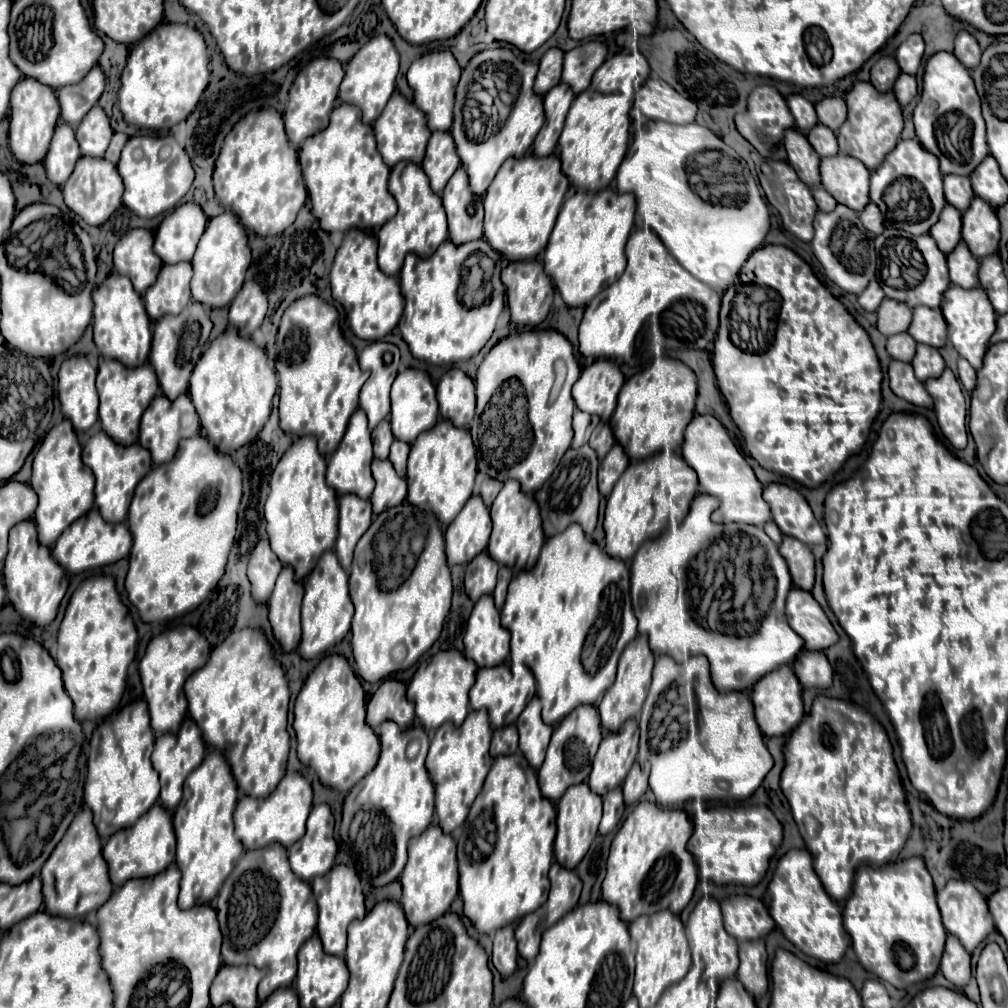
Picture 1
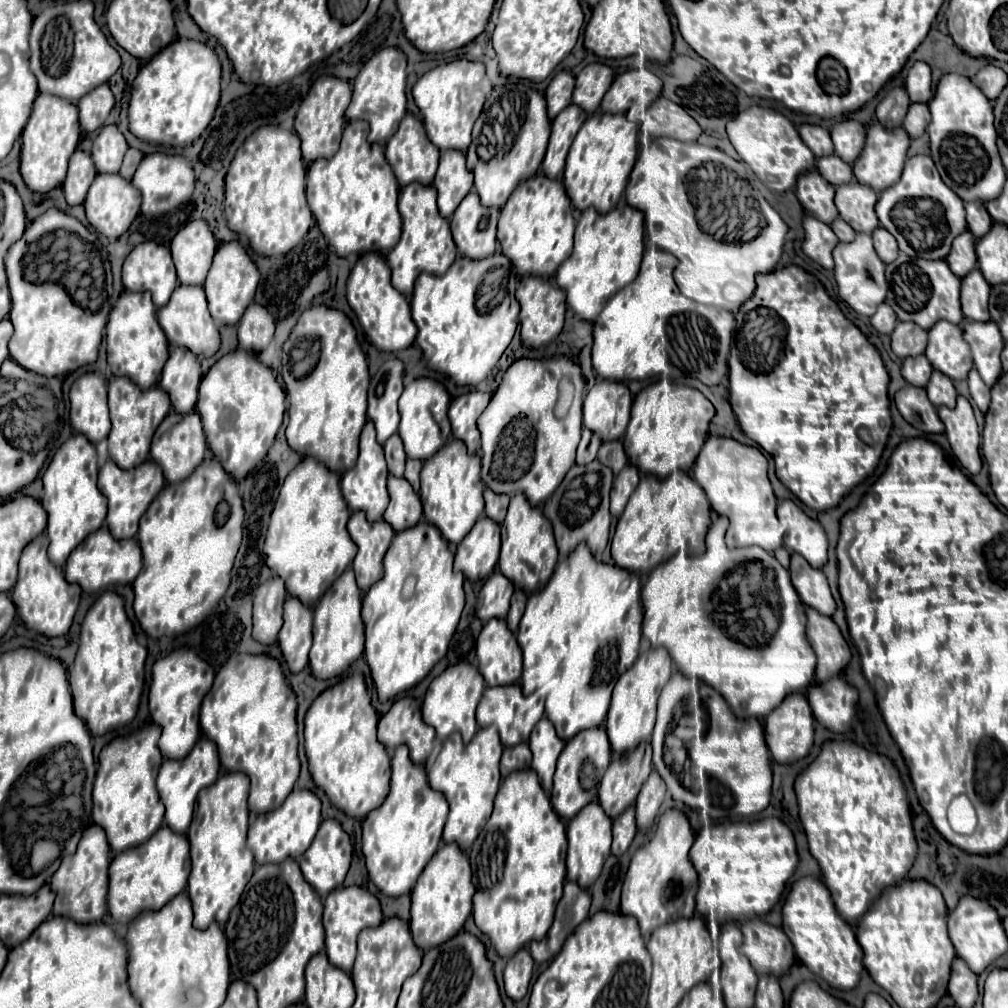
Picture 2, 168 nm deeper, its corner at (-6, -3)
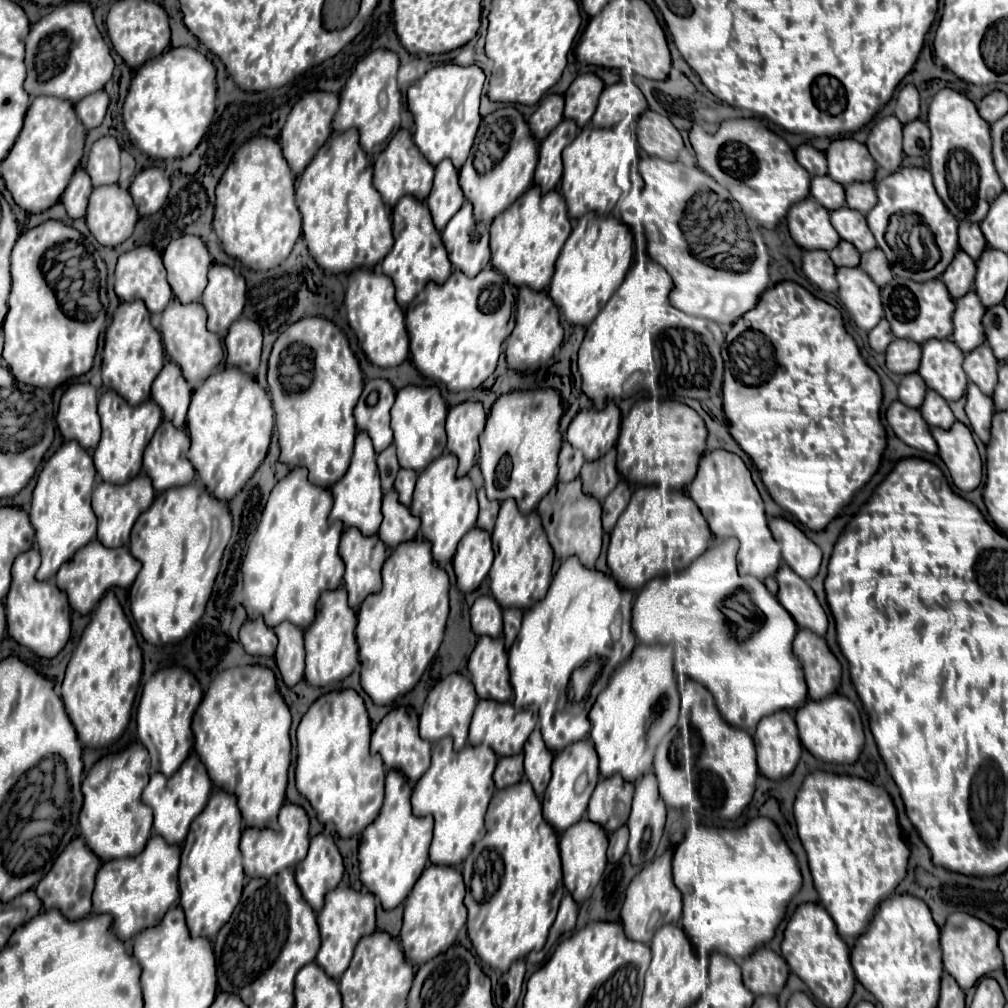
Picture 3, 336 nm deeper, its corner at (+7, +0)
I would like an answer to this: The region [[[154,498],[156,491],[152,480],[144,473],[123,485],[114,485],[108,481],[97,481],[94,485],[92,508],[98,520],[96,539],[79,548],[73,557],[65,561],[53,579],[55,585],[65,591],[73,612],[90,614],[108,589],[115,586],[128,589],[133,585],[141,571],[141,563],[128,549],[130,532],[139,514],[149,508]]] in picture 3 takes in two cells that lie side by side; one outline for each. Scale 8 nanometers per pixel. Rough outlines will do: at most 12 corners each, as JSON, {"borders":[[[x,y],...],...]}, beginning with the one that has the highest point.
{"borders":[[[144,473],[123,485],[97,481],[96,539],[128,547],[156,491]],[[94,539],[53,581],[72,611],[92,613],[108,589],[130,588],[141,563]]]}

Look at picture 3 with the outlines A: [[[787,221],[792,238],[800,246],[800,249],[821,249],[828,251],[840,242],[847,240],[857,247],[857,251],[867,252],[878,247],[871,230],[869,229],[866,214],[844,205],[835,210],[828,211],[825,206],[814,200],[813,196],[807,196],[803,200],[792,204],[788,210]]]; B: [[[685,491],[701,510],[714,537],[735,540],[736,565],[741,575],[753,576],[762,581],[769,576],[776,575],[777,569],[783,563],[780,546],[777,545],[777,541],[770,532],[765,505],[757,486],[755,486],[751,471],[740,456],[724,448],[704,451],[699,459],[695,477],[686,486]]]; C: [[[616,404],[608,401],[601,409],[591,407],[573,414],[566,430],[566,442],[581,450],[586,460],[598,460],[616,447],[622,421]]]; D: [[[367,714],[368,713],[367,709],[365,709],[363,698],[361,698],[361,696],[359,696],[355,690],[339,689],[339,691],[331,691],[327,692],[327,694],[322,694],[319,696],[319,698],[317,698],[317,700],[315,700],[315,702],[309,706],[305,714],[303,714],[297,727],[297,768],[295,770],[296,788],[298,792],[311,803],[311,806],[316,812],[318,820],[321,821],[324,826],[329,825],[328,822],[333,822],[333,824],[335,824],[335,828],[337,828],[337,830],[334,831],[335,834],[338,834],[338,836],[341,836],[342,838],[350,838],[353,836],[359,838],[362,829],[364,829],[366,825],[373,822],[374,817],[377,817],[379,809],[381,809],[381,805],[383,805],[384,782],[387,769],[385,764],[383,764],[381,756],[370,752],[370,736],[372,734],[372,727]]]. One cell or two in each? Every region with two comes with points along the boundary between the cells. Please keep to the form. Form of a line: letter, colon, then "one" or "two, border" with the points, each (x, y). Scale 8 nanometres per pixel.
A: two, border (829, 211), (830, 224), (840, 238)
B: one
C: one
D: one

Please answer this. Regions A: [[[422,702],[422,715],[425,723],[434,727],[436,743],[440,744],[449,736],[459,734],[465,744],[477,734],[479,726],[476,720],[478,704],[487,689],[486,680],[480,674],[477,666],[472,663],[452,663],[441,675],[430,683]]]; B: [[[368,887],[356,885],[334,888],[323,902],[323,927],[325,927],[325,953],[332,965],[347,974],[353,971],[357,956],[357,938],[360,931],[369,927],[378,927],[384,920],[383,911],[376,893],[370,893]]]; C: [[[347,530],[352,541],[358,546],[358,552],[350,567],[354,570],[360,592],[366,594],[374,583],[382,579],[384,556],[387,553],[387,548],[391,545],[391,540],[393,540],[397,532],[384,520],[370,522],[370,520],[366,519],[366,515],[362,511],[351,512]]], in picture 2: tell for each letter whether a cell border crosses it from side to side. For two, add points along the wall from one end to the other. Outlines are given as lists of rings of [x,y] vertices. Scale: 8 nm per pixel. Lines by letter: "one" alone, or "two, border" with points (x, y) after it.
A: one
B: one
C: one

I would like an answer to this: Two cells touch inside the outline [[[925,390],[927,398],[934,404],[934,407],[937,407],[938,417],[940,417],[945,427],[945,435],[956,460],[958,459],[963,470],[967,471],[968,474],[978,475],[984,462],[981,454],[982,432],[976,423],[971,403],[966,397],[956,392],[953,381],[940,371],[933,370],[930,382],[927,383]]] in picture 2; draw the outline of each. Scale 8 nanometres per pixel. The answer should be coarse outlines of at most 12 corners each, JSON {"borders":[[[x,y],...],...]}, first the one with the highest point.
{"borders":[[[933,370],[925,387],[934,407],[954,408],[953,381]],[[969,400],[937,411],[956,460],[978,475],[982,432]]]}

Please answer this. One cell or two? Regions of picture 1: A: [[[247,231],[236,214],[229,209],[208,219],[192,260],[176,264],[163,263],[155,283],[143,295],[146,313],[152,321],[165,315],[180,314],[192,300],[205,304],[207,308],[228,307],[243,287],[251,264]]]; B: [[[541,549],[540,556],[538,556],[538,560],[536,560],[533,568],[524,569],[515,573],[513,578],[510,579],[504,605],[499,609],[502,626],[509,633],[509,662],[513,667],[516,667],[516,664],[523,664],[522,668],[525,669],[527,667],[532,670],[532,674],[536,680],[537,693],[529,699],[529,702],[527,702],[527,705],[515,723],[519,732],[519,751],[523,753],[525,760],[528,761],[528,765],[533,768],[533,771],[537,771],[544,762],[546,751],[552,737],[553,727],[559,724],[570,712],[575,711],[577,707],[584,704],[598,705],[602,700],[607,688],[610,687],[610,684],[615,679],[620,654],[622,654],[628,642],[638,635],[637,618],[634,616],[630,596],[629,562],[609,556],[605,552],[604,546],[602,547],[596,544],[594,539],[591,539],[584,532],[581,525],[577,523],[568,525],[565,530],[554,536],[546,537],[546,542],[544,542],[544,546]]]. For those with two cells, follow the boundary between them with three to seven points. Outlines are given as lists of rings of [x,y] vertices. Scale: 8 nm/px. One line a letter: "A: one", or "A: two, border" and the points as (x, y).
A: two, border (191, 261), (190, 295), (192, 299)
B: two, border (536, 694), (540, 701), (540, 718), (552, 727)

